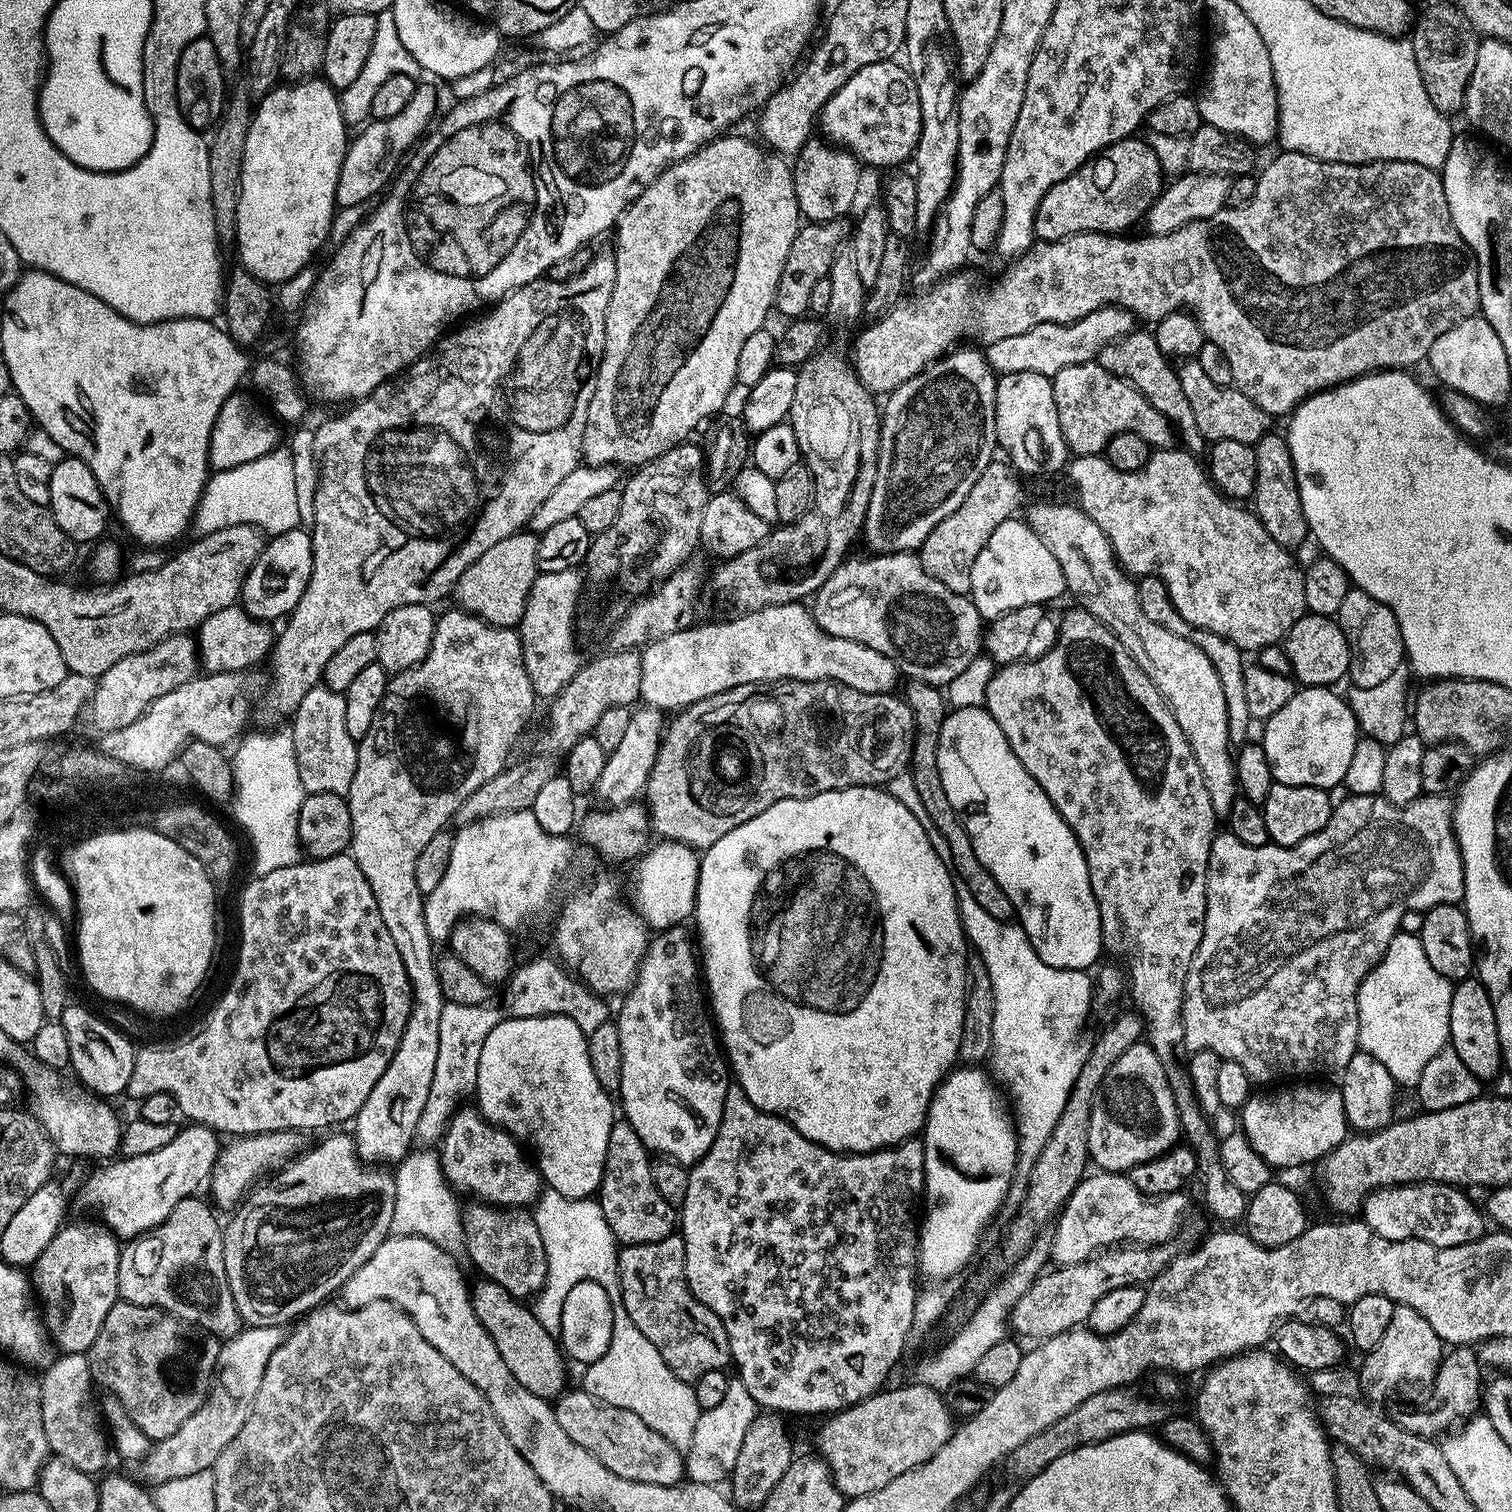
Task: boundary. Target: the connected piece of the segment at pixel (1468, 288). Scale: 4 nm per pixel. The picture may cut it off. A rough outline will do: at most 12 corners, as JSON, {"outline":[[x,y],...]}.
{"outline":[[1281,151],[1246,206],[1037,242],[857,338],[961,342],[1190,310],[1269,417],[1480,312],[1443,178]]}

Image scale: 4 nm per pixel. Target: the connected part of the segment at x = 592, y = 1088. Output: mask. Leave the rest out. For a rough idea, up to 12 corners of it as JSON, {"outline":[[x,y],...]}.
{"outline":[[566,1016],[486,1037],[475,1107],[566,1198],[600,1191],[613,1097]]}

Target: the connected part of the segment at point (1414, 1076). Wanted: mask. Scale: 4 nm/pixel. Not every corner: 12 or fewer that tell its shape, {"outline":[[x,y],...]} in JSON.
{"outline":[[1402,931],[1356,995],[1359,1047],[1416,1086],[1453,981]]}

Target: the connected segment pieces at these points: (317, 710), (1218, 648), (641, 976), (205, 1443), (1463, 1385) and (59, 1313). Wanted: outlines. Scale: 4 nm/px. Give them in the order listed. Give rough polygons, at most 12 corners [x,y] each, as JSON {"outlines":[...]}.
{"outlines":[[[316,685],[292,715],[305,793],[345,797],[357,769],[343,693]],[[1159,578],[1141,579],[1136,600],[1150,622],[1190,637],[1210,658],[1226,694],[1234,738],[1250,725],[1240,649],[1193,628]],[[649,939],[614,1023],[618,1104],[649,1153],[691,1166],[730,1068],[698,952]],[[283,1327],[221,1343],[208,1401],[139,1461],[145,1485],[215,1464],[251,1414]],[[1453,1347],[1434,1381],[1444,1404],[1412,1408],[1400,1425],[1440,1438],[1482,1408],[1480,1360]],[[65,1223],[30,1280],[61,1353],[87,1353],[120,1300],[122,1244]]]}

